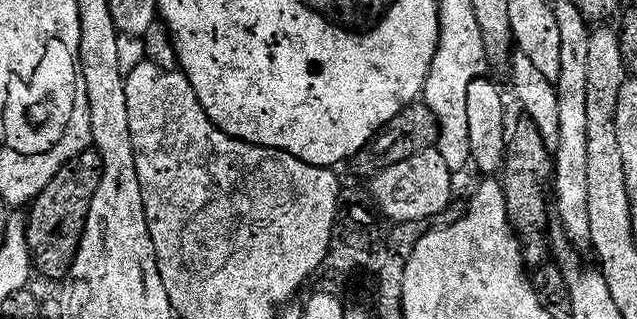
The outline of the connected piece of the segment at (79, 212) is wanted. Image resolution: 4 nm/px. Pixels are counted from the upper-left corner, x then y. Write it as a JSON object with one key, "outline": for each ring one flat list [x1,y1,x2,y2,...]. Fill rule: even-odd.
{"outline":[[95,149,83,151,52,178,37,199,32,200,32,212,26,215,28,248,33,268,46,278,63,280,72,267,82,241,86,217,90,213,90,201,94,201,94,193,98,193,98,185,102,181,103,168,102,157]]}

